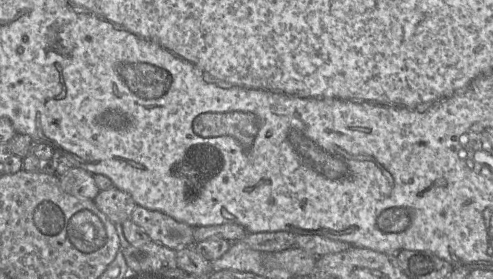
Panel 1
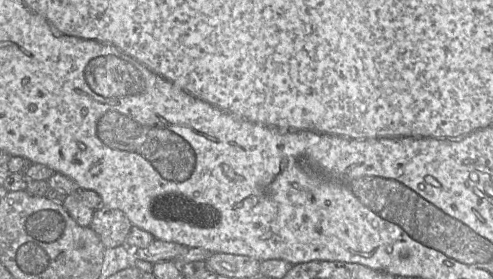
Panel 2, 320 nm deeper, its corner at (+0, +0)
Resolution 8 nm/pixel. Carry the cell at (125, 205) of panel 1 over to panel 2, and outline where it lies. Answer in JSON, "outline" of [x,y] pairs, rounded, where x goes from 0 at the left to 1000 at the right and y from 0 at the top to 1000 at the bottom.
{"outline":[[[209,738],[189,763],[183,814],[215,889],[256,878],[268,799],[252,760]]]}

